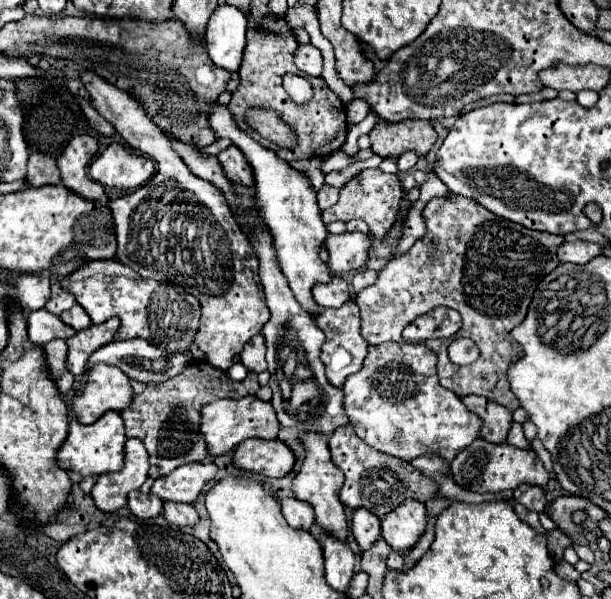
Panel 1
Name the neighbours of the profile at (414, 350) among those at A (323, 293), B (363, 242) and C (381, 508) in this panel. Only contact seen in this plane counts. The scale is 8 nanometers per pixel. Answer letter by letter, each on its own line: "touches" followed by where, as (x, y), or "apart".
A: apart
B: apart
C: touches (375, 448)

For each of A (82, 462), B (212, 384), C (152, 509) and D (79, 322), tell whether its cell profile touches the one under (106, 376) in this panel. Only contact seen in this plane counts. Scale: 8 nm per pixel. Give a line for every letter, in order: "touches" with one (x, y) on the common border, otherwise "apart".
A: touches (95, 420)
B: touches (129, 404)
C: apart
D: apart

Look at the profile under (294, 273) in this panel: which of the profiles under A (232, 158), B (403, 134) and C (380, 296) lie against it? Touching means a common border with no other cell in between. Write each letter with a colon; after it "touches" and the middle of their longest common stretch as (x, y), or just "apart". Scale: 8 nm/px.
A: touches (247, 161)
B: apart
C: apart

